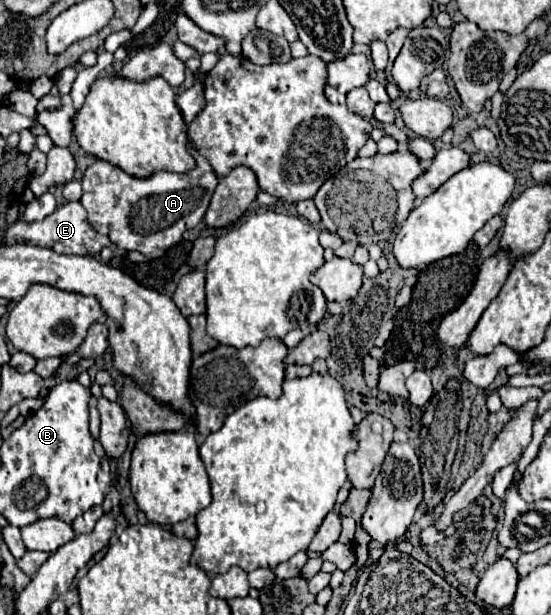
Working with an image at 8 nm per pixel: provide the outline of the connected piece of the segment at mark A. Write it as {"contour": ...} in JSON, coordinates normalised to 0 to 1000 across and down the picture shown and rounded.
{"contour":[[[343,236],[343,249],[354,259],[354,275],[339,281],[285,278],[263,291],[230,285],[223,275],[176,259],[158,272],[151,285],[147,333],[158,340],[162,366],[194,382],[212,402],[227,408],[252,408],[274,415],[285,405],[307,405],[325,395],[339,372],[361,366],[372,353],[379,327],[397,298],[379,262]]]}

